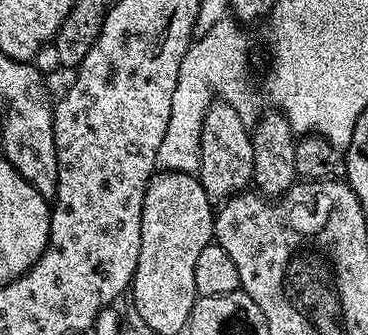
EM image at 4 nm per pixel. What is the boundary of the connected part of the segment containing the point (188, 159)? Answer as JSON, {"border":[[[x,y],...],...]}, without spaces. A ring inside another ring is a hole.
{"border":[[[223,20],[204,36],[191,41],[180,64],[180,76],[172,96],[172,116],[168,116],[168,132],[164,132],[164,140],[160,140],[160,152],[156,152],[156,167],[159,171],[175,170],[197,175],[200,168],[202,121],[207,108],[215,99],[230,103],[243,116],[249,115],[249,110],[254,106],[254,94],[246,83],[250,42],[241,28],[237,21]]]}

